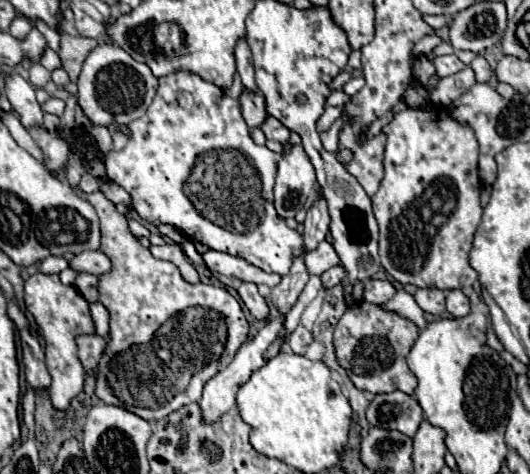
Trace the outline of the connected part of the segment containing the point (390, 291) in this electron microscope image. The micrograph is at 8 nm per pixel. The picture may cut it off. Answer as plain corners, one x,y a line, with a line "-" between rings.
368,279
366,281
366,289
364,289
364,301
368,303
386,303
396,295
396,287
392,285
392,281
384,279
384,281
374,281

